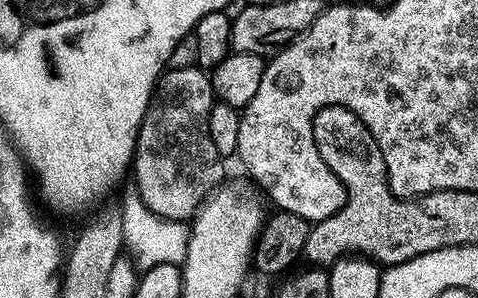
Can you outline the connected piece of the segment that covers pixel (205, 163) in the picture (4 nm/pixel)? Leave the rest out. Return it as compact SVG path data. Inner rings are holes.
M197 65L190 67L174 67L163 70L150 104L138 127L138 144L134 147L132 175L134 171L134 187L139 199L152 213L165 219L186 221L198 210L202 200L210 194L219 182L218 163L220 156L216 153L216 145L212 145L212 136L208 134L208 113L212 113L216 102L214 90L210 84L209 74Z

